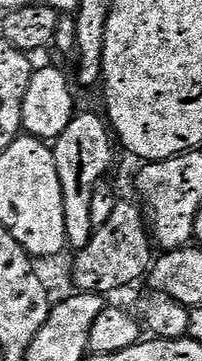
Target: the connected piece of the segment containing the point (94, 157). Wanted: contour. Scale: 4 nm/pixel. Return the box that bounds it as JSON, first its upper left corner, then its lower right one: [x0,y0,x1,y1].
[54,112,114,250]

